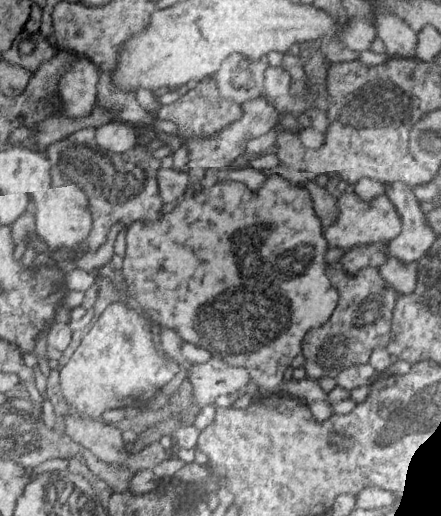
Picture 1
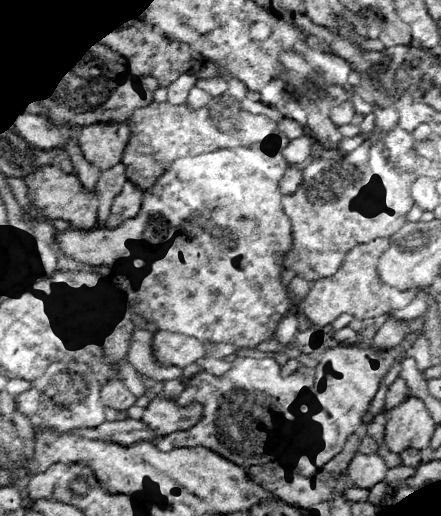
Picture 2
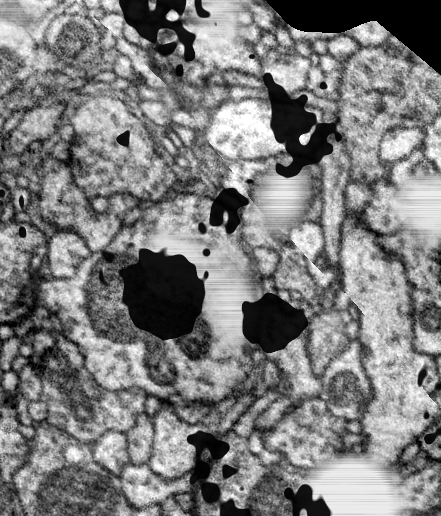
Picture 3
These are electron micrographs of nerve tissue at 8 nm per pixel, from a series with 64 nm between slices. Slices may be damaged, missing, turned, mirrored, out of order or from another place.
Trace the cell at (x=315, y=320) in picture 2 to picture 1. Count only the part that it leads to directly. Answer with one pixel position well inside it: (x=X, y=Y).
(x=116, y=366)

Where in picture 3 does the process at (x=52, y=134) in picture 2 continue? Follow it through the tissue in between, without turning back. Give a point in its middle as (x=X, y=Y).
(x=141, y=486)

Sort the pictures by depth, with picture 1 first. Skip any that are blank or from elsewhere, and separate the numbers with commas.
1, 3, 2

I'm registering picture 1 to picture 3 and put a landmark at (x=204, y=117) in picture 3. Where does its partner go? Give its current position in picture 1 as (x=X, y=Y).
(x=63, y=268)

